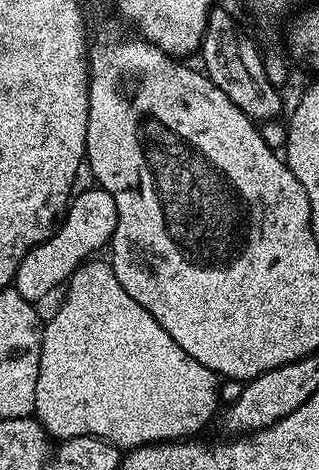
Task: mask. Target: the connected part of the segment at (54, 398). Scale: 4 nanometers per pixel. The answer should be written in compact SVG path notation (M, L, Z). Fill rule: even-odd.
M102 258L87 260L72 273L68 287L65 289L66 301L63 302L62 309L50 321L45 321L40 350L40 374L36 378L34 416L47 436L51 438L64 441L77 436L95 436L123 450L142 448L146 444L165 444L197 437L199 435L197 432L213 418L214 411L218 408L219 377L215 376L212 370L208 370L208 366L200 366L200 362L196 362L192 354L184 354L184 350L176 346L172 334L168 334L168 330L164 330L164 326L160 326L160 322L156 322L156 318L152 318L152 314L148 314L148 310L144 310L144 306L140 306L140 302L136 302L136 298L132 298L128 290L124 290L124 286L120 286L112 265L105 259L98 259Z

